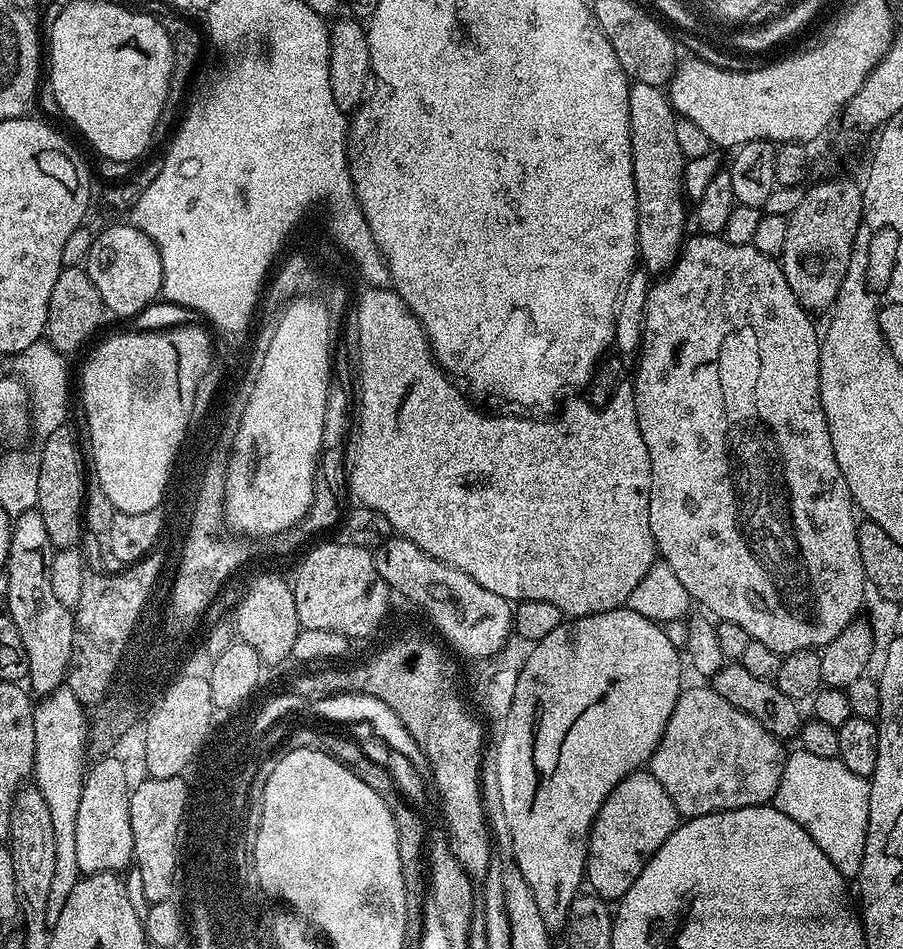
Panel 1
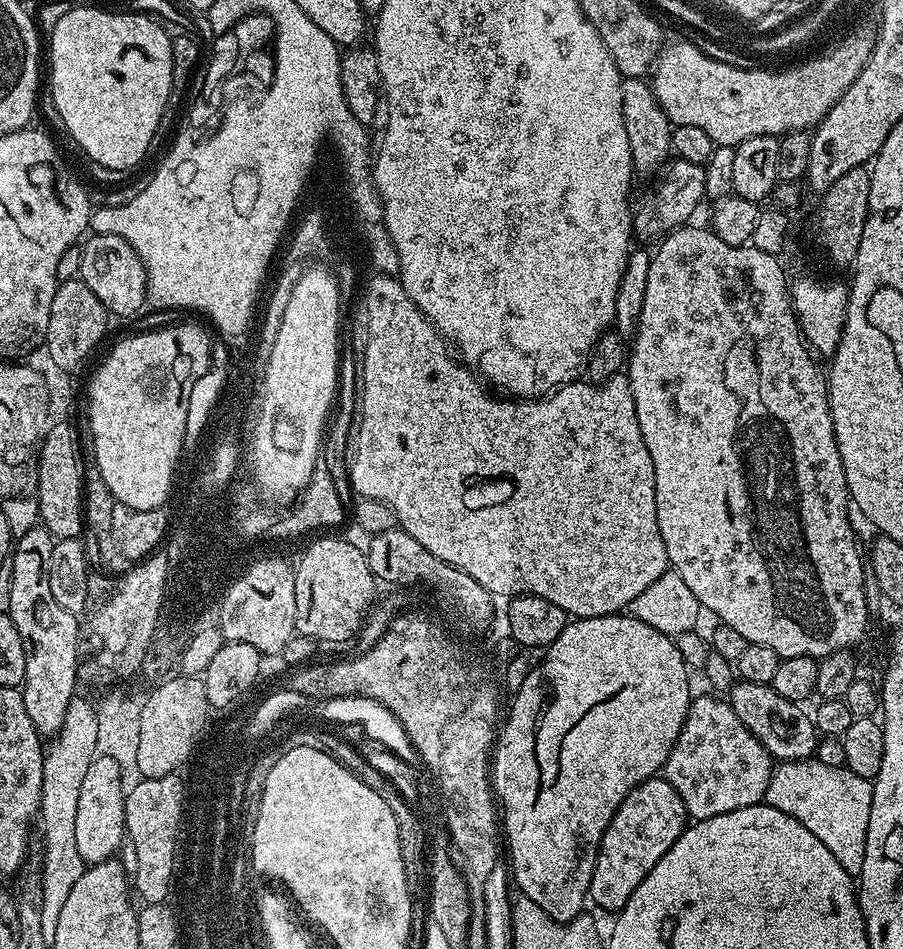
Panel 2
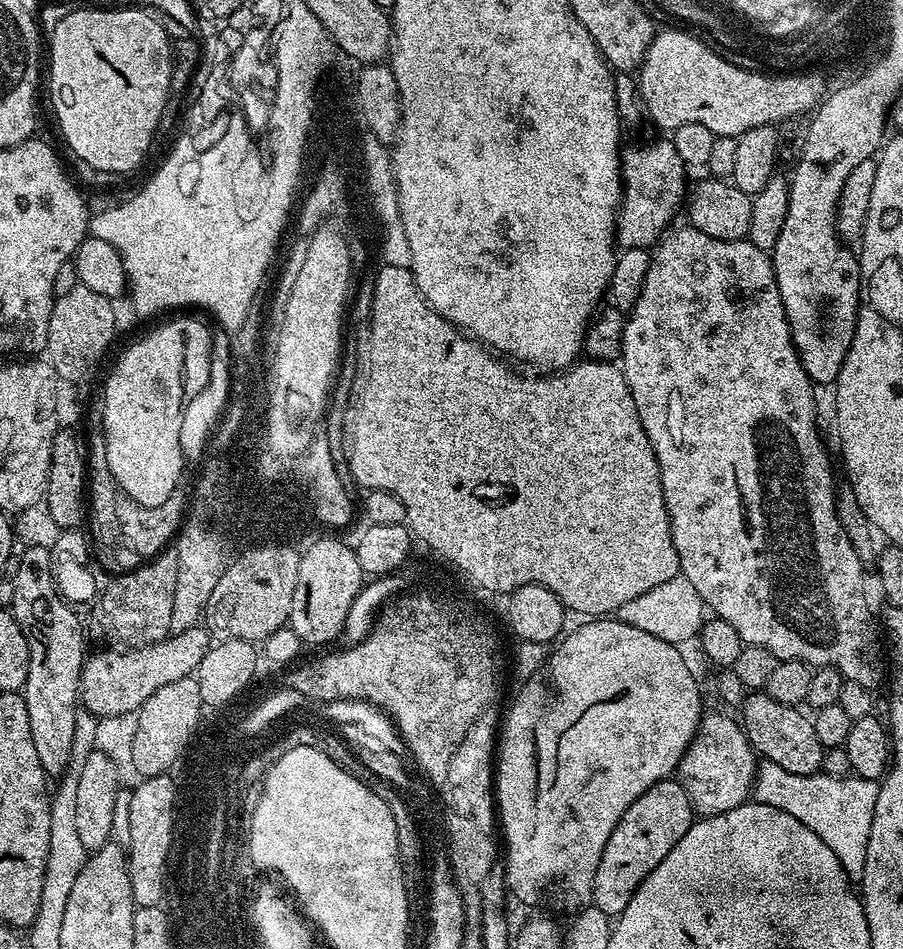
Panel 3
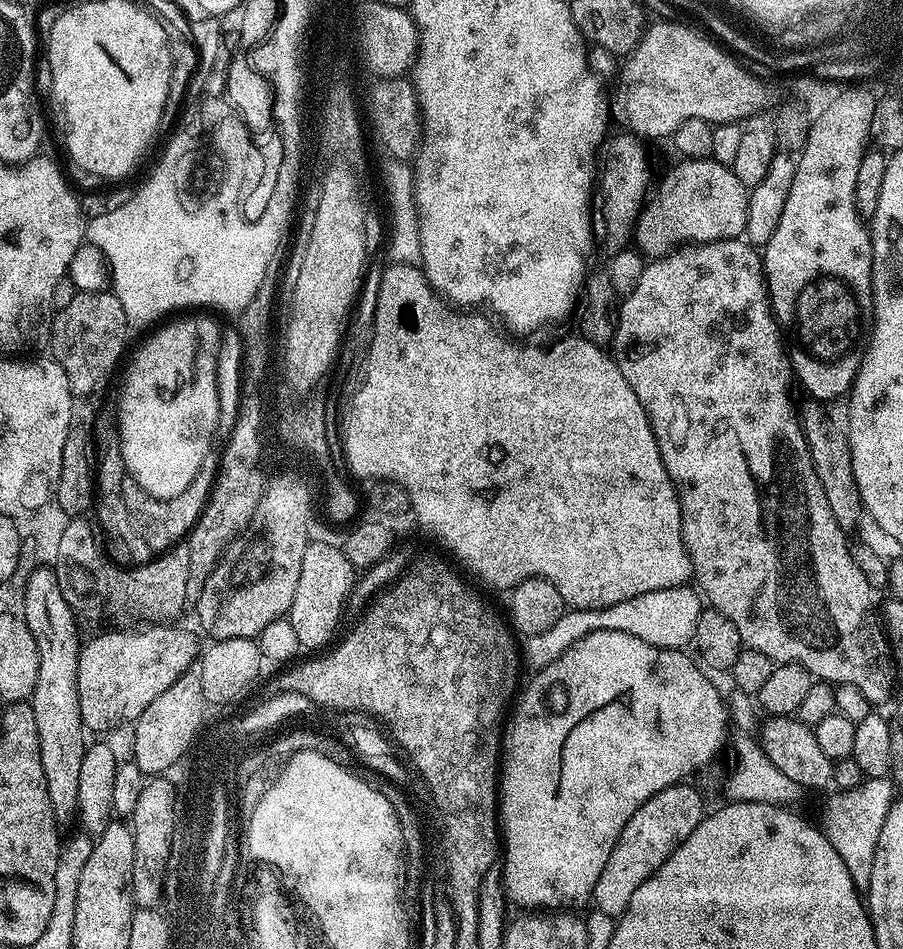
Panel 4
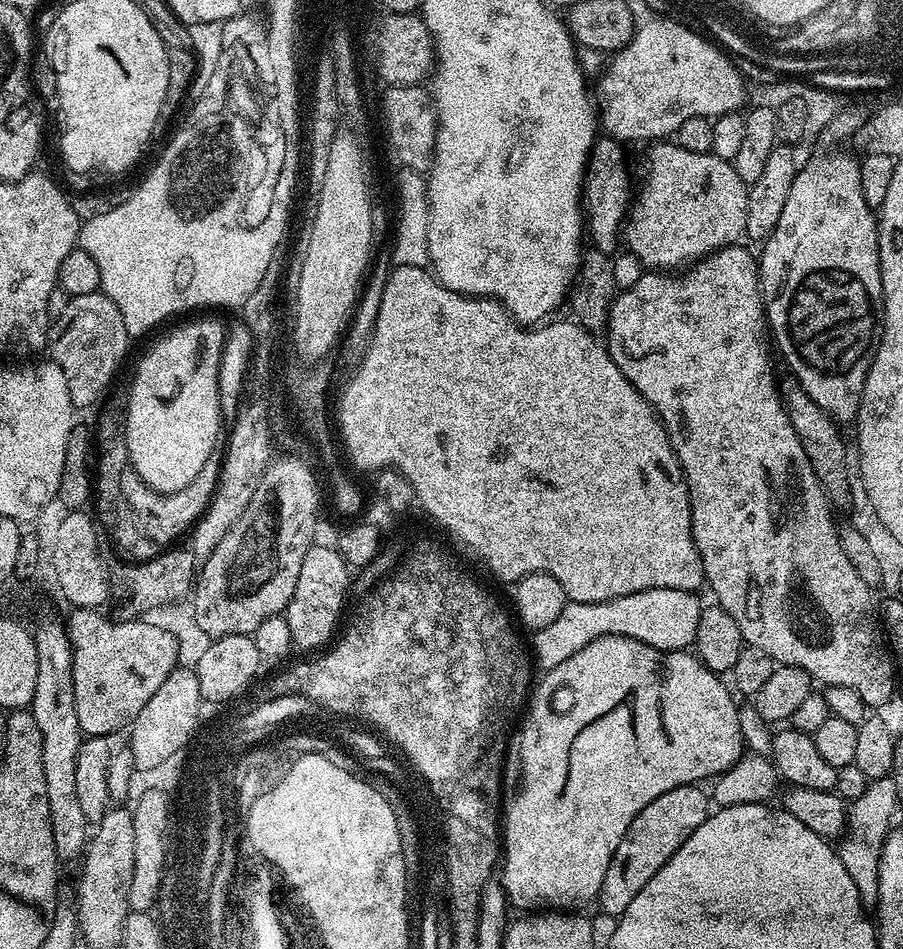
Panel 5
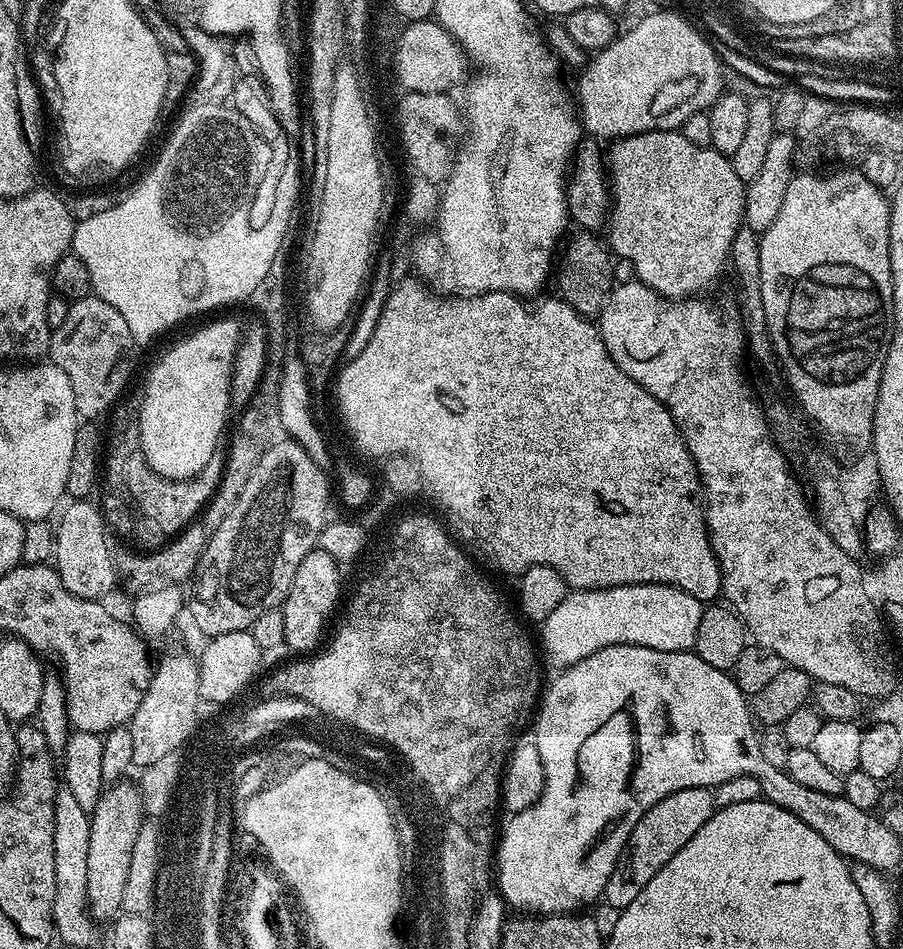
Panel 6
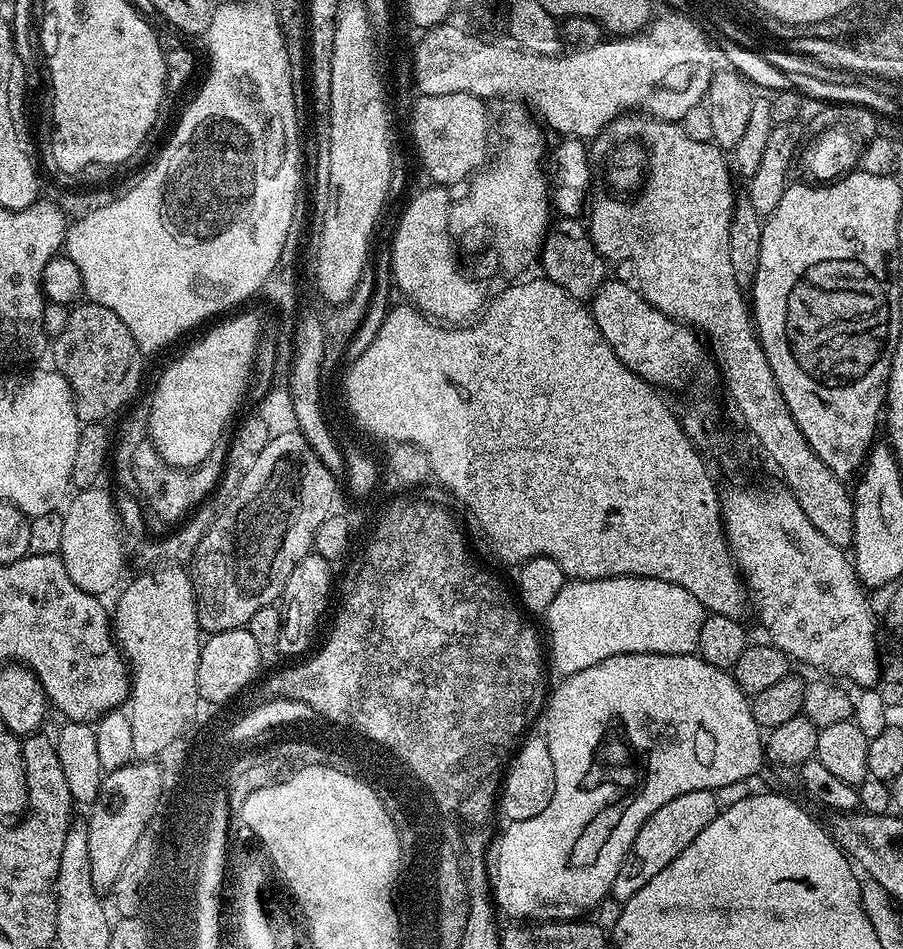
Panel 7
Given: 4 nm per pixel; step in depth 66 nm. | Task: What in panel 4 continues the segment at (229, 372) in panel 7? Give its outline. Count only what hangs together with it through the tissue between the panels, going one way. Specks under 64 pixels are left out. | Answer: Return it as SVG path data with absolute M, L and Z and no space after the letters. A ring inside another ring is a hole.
M188 314L185 320L160 326L165 328L157 327L157 332L133 354L120 384L118 433L124 468L138 487L156 500L171 500L192 484L202 463L200 444L195 440L196 427L203 420L215 421L218 416L219 392L213 391L213 377L222 328L210 317L200 315L208 314Z

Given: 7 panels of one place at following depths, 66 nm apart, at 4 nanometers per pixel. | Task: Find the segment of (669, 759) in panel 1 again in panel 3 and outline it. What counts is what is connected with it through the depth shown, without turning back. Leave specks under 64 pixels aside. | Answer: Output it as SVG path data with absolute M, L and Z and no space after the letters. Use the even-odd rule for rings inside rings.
M711 712L701 716L696 736L675 770L682 790L686 790L686 798L690 798L693 813L701 817L722 814L745 803L752 796L758 767L758 757L743 727L735 719Z

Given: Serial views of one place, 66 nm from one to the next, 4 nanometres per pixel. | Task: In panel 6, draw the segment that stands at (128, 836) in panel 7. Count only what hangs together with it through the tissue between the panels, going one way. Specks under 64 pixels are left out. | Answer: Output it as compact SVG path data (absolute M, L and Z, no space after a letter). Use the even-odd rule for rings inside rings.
M126 782L105 787L98 798L98 806L90 813L90 854L86 858L88 906L92 919L97 922L111 921L122 909L122 889L126 886L126 874L130 870L130 854L134 854L134 841L143 824L144 797L141 789Z

